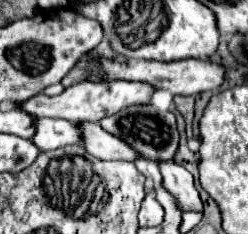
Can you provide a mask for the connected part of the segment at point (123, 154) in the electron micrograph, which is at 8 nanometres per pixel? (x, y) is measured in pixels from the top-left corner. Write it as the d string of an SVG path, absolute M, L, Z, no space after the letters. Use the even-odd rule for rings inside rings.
M82 124L82 132L86 132L86 152L98 156L100 160L128 160L134 162L140 158L140 152L130 148L122 138L106 132L100 124Z

